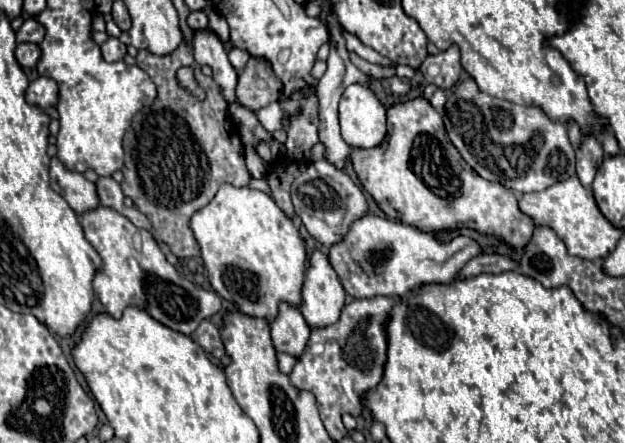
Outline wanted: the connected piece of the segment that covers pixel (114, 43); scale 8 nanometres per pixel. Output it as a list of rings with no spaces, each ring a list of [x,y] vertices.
[[[109,36],[109,40],[101,46],[101,52],[103,52],[103,58],[107,60],[107,62],[117,62],[117,60],[121,60],[125,54],[127,54],[127,50],[125,50],[125,44],[121,44],[117,38],[113,38],[113,36]]]

